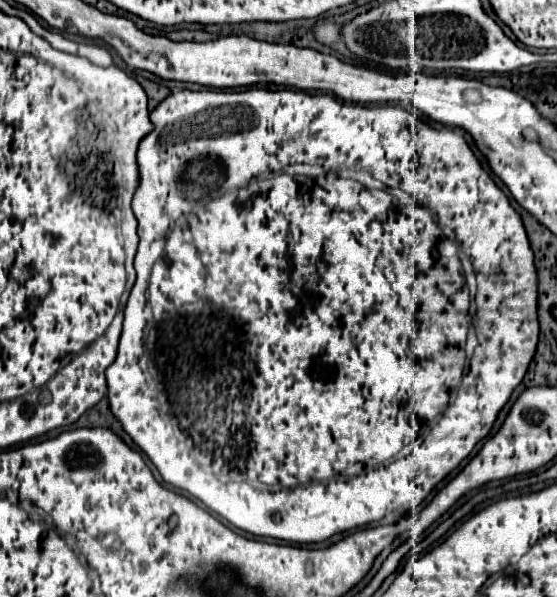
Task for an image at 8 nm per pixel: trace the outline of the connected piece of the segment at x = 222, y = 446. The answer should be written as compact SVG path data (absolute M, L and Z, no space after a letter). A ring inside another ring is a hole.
M183 89L183 91L175 91L175 93L171 93L171 95L169 95L169 97L167 97L167 99L163 99L163 101L161 101L161 103L159 103L159 105L157 105L157 107L155 107L155 109L153 109L153 111L151 111L151 113L149 113L149 117L151 117L151 123L153 123L153 131L151 131L151 133L147 133L147 137L143 137L143 141L141 141L141 143L139 143L139 149L137 149L137 161L139 161L139 185L137 185L137 189L135 189L135 195L133 195L133 213L135 213L135 219L137 219L137 223L139 223L139 227L137 227L137 235L139 235L139 249L137 249L137 255L135 255L135 271L137 271L137 277L139 277L139 279L137 279L137 281L135 281L135 285L133 285L133 289L131 289L131 297L129 297L129 303L127 303L127 307L125 307L125 323L123 323L123 333L121 333L121 339L119 339L119 349L117 349L117 357L115 357L115 361L113 361L113 365L109 365L109 367L107 367L107 371L105 371L105 373L107 373L107 399L109 399L109 407L111 407L111 413L113 413L113 415L115 415L115 417L117 417L117 419L119 419L119 423L121 423L121 427L123 427L123 431L125 431L125 433L127 433L127 435L129 435L129 437L131 437L131 439L133 439L133 443L135 443L135 445L137 445L137 447L139 447L139 449L141 449L141 451L143 451L143 453L145 453L145 455L147 455L147 457L149 457L149 459L151 459L151 463L153 463L153 465L155 465L155 467L157 467L157 471L159 471L159 473L161 473L161 477L163 477L163 481L165 481L165 483L169 483L169 485L173 485L173 487L177 487L177 489L183 489L183 491L185 491L185 492L187 492L187 493L189 493L189 495L191 495L191 497L193 497L193 499L195 499L195 500L197 500L197 501L201 501L201 508L203 508L203 509L205 509L205 510L207 510L207 511L209 511L209 512L211 512L211 513L212 513L212 514L216 514L216 515L217 515L217 516L219 516L219 517L223 517L223 519L227 519L227 521L229 521L229 523L231 523L231 525L235 525L235 527L237 527L237 529L241 529L241 531L245 531L245 533L251 533L251 535L257 535L257 537L273 537L273 539L281 539L281 541L291 541L291 543L301 543L301 545L307 545L307 543L321 543L321 541L327 541L327 539L329 539L329 537L333 537L333 535L337 535L337 533L345 533L345 531L351 531L351 529L357 529L357 527L363 527L363 525L369 525L369 523L373 523L373 521L381 521L381 519L383 519L383 517L385 517L385 515L387 515L387 514L395 514L395 512L396 512L396 511L397 511L397 509L401 509L401 507L405 507L405 509L407 509L407 511L413 511L413 509L417 509L417 507L419 507L419 505L421 505L421 503L423 503L423 501L425 501L425 499L427 499L427 495L429 495L429 493L431 493L431 491L433 491L433 489L435 489L435 485L437 485L437 483L439 483L439 481L443 481L443 479L445 479L445 477L447 477L447 475L449 475L449 473L451 473L451 471L453 471L453 469L457 469L457 467L459 467L459 465L461 465L461 461L463 461L463 459L465 459L465 457L469 457L469 453L471 453L471 451L473 451L473 449L475 449L475 445L477 445L477 443L479 443L479 441L481 441L481 439L485 439L485 437L487 437L487 435L489 435L489 433L491 433L491 429L493 429L493 423L495 423L495 419L497 419L497 417L499 417L499 413L501 413L501 409L503 409L503 407L505 407L505 403L507 403L507 401L509 401L509 399L511 399L511 395L513 395L513 391L515 391L515 387L517 387L517 385L519 385L519 383L521 383L521 381L523 381L523 377L525 377L525 373L527 373L527 369L529 369L529 363L531 363L531 359L533 359L533 355L535 355L535 351L537 351L537 343L539 343L539 319L537 319L537 269L535 269L535 255L533 255L533 251L531 251L531 245L529 245L529 237L527 237L527 233L525 233L525 227L523 227L523 221L521 221L521 215L519 215L519 213L517 213L517 211L515 211L515 209L513 209L513 207L511 207L511 203L509 203L509 197L507 197L507 195L505 195L505 193L503 193L503 191L501 191L501 189L499 189L499 187L497 187L497 185L495 185L495 181L493 181L493 179L491 179L491 175L489 175L489 171L487 171L487 169L485 169L485 167L483 167L483 165L481 165L481 163L479 163L479 159L477 159L477 157L475 157L475 155L473 155L473 151L471 151L471 147L469 147L469 145L467 145L467 141L465 141L465 137L463 137L463 133L461 133L461 131L457 131L457 129L451 129L451 127L433 127L433 125L429 125L429 123L427 123L427 121L423 121L423 119L421 119L421 118L420 118L420 117L419 117L419 116L418 116L418 115L417 115L417 114L415 114L415 113L410 113L410 112L409 112L409 111L405 111L405 109L403 109L403 107L395 107L395 105L375 105L375 107L367 107L367 105L359 105L359 103L347 103L347 101L343 101L343 99L339 99L339 97L333 97L333 95L327 95L327 93L313 93L313 95L311 95L311 93L307 93L307 91L297 91L297 89L279 89L279 91L269 91L269 89L243 89L243 91L213 91L213 89L205 89L205 91L189 91L189 89ZM203 157L210 157L210 158L211 158L211 160L213 160L213 161L219 161L219 162L221 162L221 163L222 163L222 161L224 161L224 162L223 162L223 165L224 165L224 167L225 167L225 173L226 173L226 174L232 174L232 175L231 175L231 176L235 176L235 175L237 175L237 174L240 174L240 176L243 176L243 177L242 177L242 178L241 178L241 177L240 177L240 179L239 179L239 177L238 177L238 178L237 178L237 176L236 176L236 178L235 178L235 177L229 177L229 179L228 179L228 180L229 180L229 181L228 181L228 184L233 184L233 188L231 188L231 187L230 187L230 186L229 186L229 187L228 187L228 189L225 189L225 187L224 187L224 189L222 189L222 190L221 190L221 192L220 192L220 193L218 193L218 195L217 195L217 196L216 196L216 197L210 197L210 195L211 195L211 194L212 194L212 193L213 193L213 192L214 192L214 191L217 191L217 190L218 190L218 192L219 192L219 188L220 188L220 186L219 186L219 187L218 187L218 188L217 188L217 189L216 189L216 190L213 190L213 191L211 191L211 193L209 193L209 195L207 195L207 198L202 198L202 199L201 199L201 201L191 201L191 203L189 203L189 201L187 201L187 199L185 199L185 197L183 197L183 195L181 195L181 193L179 193L179 189L177 189L177 188L178 188L178 180L179 180L179 179L180 179L180 175L181 175L181 173L182 173L182 171L183 171L183 167L185 167L185 165L187 165L187 163L189 163L189 161L191 161L191 159L203 159ZM309 161L311 161L311 163L337 163L337 165L347 165L347 167L351 167L351 169L363 169L363 167L367 167L367 169L369 169L369 171L371 171L371 173L375 173L375 179L379 179L379 177L383 177L383 181L387 181L387 177L389 177L389 181L387 181L387 187L391 187L391 188L387 188L387 187L386 187L386 186L385 186L385 188L384 188L384 189L367 189L367 188L366 188L366 187L364 187L364 188L365 188L365 189L366 189L366 190L369 190L369 191L361 191L361 190L362 190L362 189L363 189L363 186L362 186L362 184L361 184L361 183L359 183L359 182L358 182L358 181L356 181L356 180L353 180L353 179L344 179L344 178L343 178L343 177L337 177L337 175L333 175L333 173L329 173L329 175L323 175L323 177L321 177L321 179L319 179L319 183L317 183L317 181L313 181L313 179L305 179L305 177L303 177L303 179L299 179L299 181L297 181L297 177L291 177L291 175L287 175L287 173L281 173L281 175L275 175L275 177L273 177L273 179L259 179L259 177L257 177L257 175L259 175L259 173L265 173L265 171L281 171L281 169L283 169L283 167L285 167L285 165L293 165L293 163L309 163ZM417 177L419 177L419 179L421 179L421 225L415 225L415 215L417 215L417 213L415 213L415 211L417 211L417 203L419 203L419 199L417 199ZM391 189L392 189L392 190L393 190L393 189L395 189L395 192L397 192L397 190L399 190L399 191L398 191L398 192L405 192L405 193L407 193L407 195L411 195L411 197L413 197L413 201L412 201L412 199L411 199L411 200L410 200L410 201L408 201L408 202L407 202L407 203L399 203L399 201L393 201L393 196L394 196L394 195L393 195L393 194L392 194L392 192L391 192L391 191L390 191L390 190L391 190ZM460 251L462 251L462 252L463 252L463 253L464 253L464 254L465 254L465 255L466 255L466 256L467 256L467 257L468 257L468 258L469 258L469 259L470 259L470 260L471 260L471 262L472 262L472 259L473 259L473 267L475 267L475 271L477 271L477 279L479 279L479 281L499 281L499 283L479 283L479 281L477 281L477 287L479 287L479 291L477 291L477 297L475 297L475 303L477 303L477 313L475 313L475 317L473 317L473 327L475 327L475 333L477 333L477 339L479 339L479 345L477 345L477 349L475 349L475 357L473 357L473 359L471 359L471 365L469 365L469 371L467 371L467 373L465 373L465 372L466 372L466 370L467 370L467 366L468 366L468 363L469 363L469 361L470 361L470 360L468 360L468 359L467 359L467 358L466 358L466 360L467 360L467 362L466 362L466 366L465 366L465 365L463 365L463 357L465 357L465 341L467 341L467 333L469 333L469 327L471 327L471 315L469 315L469 296L470 296L470 292L469 292L469 295L467 295L467 293L463 293L463 291L461 291L461 289L463 289L463 286L464 286L464 285L465 285L465 287L466 287L466 289L468 289L468 287L467 287L467 286L466 286L466 283L465 283L465 277L464 277L464 274L463 274L463 268L462 268L462 264L461 264L461 261L460 261L460 257L459 257L459 254L460 254ZM315 255L331 255L331 259L329 259L329 263L327 263L327 265L325 265L325 275L323 275L323 269L321 269L321 267L319 267L319 269L313 269L313 265L311 265L311 257L315 257ZM203 309L215 309L215 313L219 313L219 317L215 317L215 325L199 325L199 315L197 315L197 313L203 313ZM154 324L155 324L155 329L157 329L157 345L155 345L155 367L157 367L157 371L159 371L159 377L161 377L161 383L163 383L163 389L165 389L165 394L157 394L157 393L155 393L155 394L154 394L154 393L153 393L153 390L151 390L151 389L150 389L150 387L151 387L151 386L150 386L150 385L149 385L149 383L148 383L148 382L149 382L149 380L150 380L150 379L151 379L151 375L150 375L150 374L149 374L149 373L147 373L147 372L143 372L143 371L141 371L141 369L139 369L139 365L137 365L137 363L139 363L139 357L141 357L141 355L143 355L143 329L145 329L145 328L146 328L146 327L147 327L147 326L149 326L149 325L154 325ZM221 333L231 333L231 341L227 341L227 337L221 337ZM243 385L247 385L247 397L239 397L239 393L243 393ZM457 385L459 385L459 387L458 387L458 388L459 388L459 393L457 393L457 390L458 390L458 388L456 388L456 396L457 396L457 399L456 399L456 398L455 398L455 399L454 399L454 400L453 400L453 401L455 401L455 403L453 403L453 401L450 401L450 400L449 400L449 395L451 395L451 391L453 391L453 390L455 390L455 387L457 387Z

